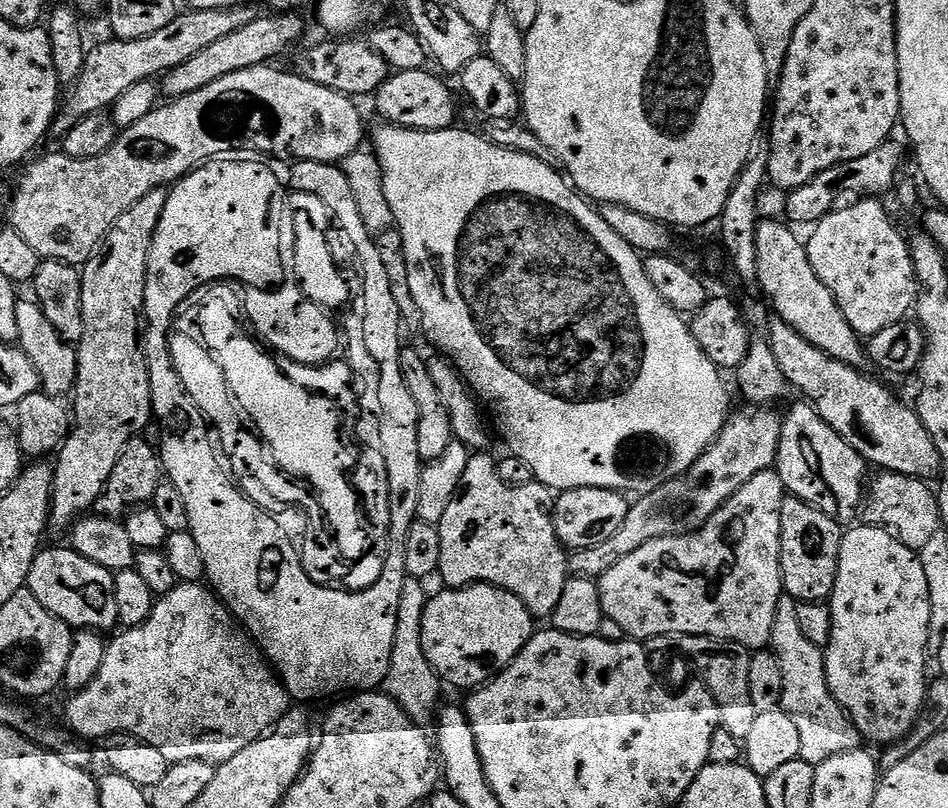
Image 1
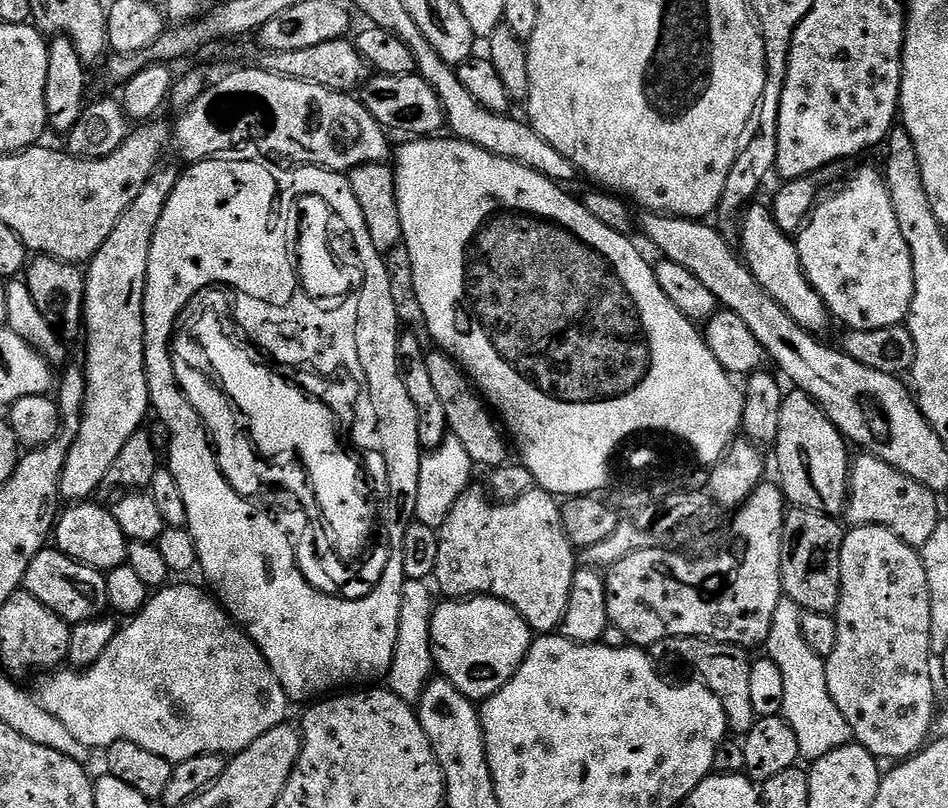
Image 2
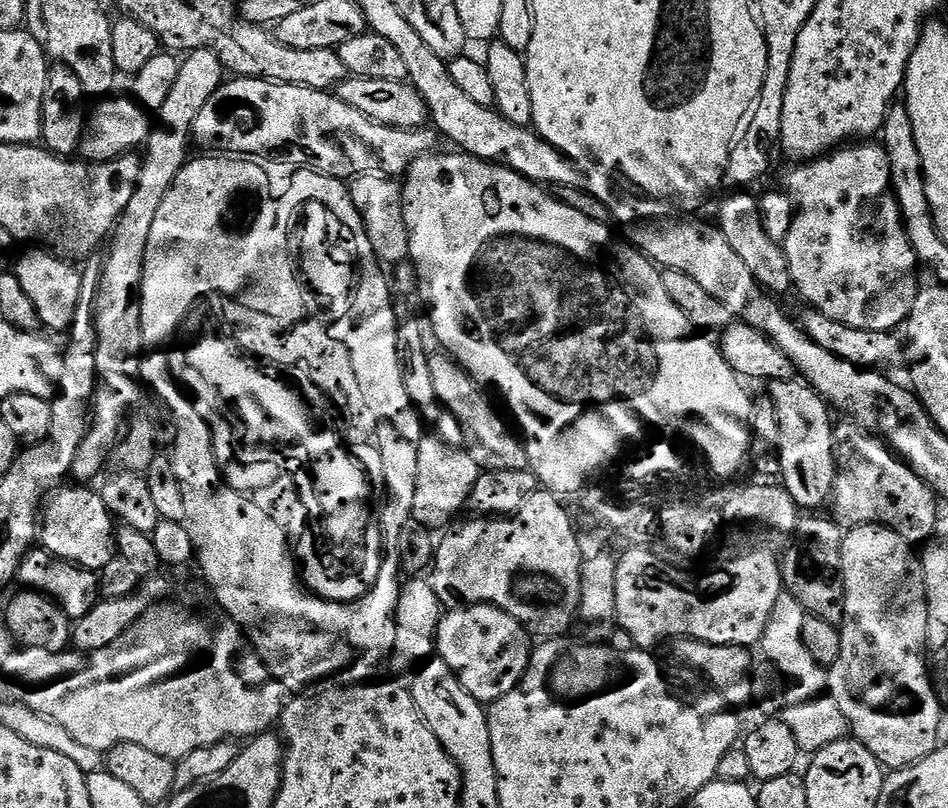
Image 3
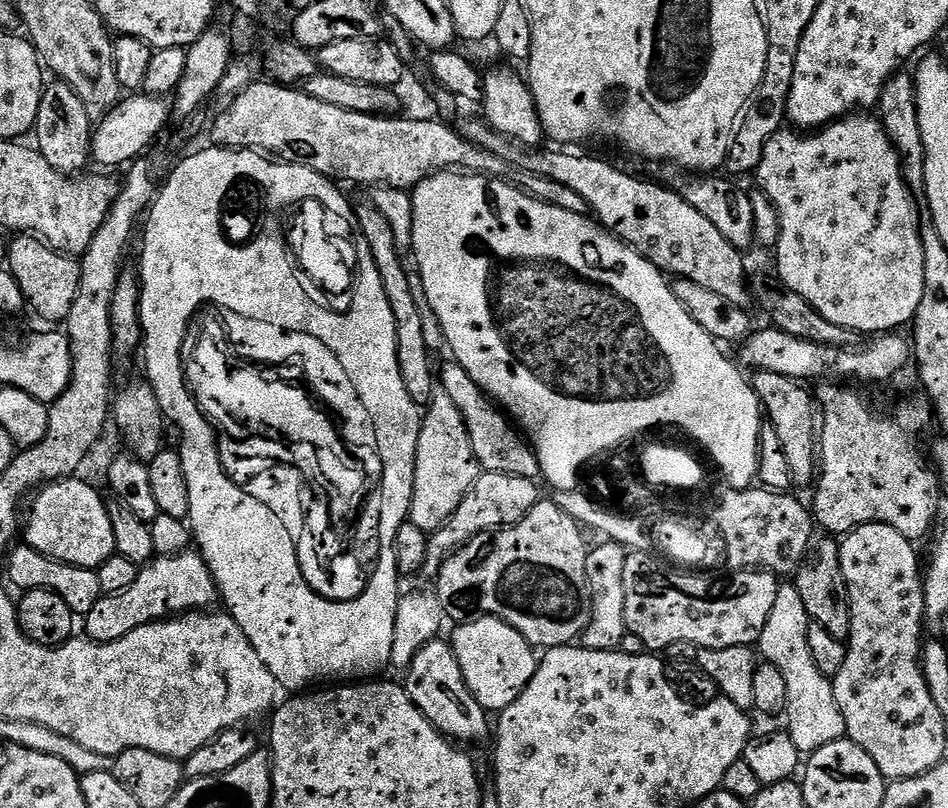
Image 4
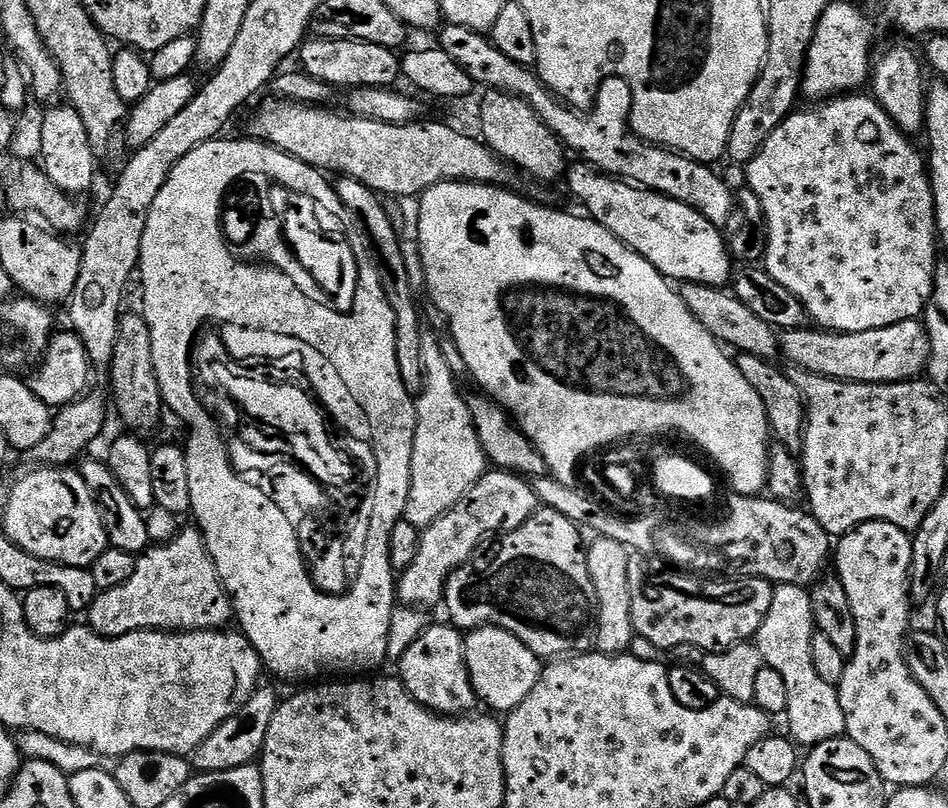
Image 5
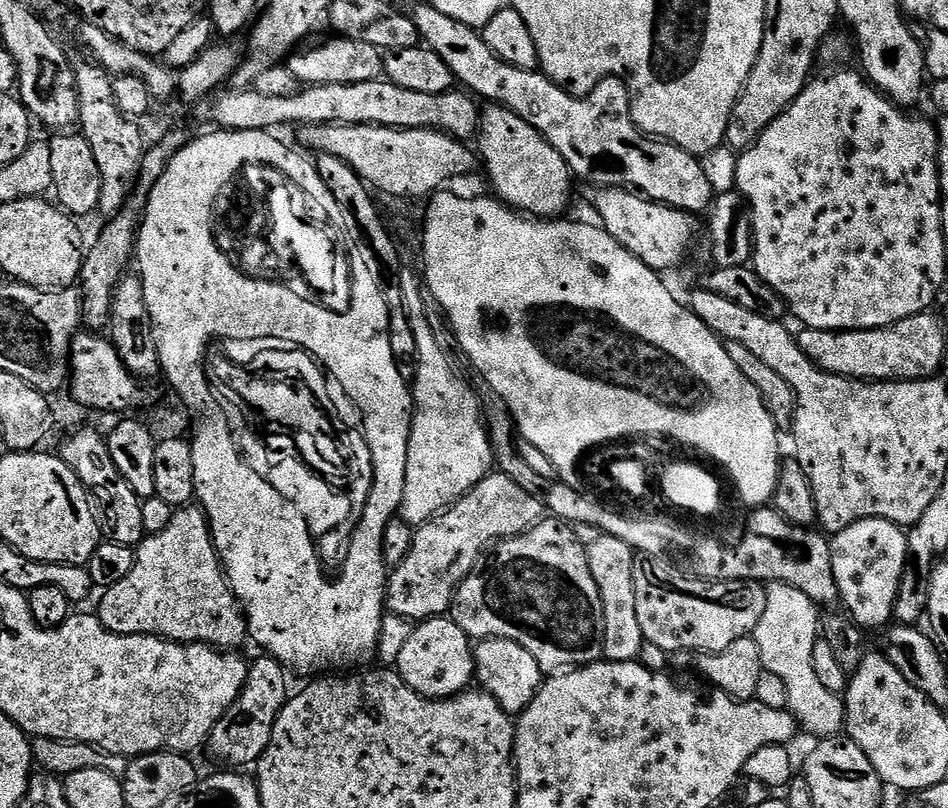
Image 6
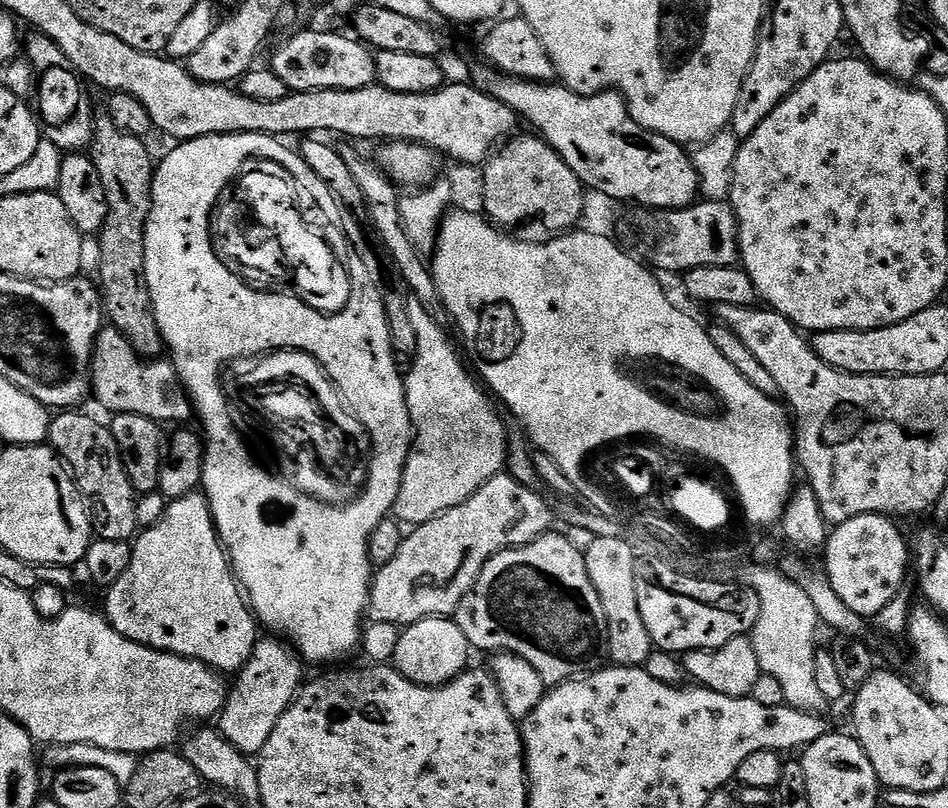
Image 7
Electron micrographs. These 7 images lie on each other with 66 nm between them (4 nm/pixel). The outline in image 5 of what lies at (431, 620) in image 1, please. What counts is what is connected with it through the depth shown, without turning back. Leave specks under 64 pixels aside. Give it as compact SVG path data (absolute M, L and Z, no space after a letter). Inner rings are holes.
M501 628L471 629L464 636L464 653L477 701L496 714L513 712L522 702L526 702L526 694L534 690L542 671L541 657L536 656L526 642Z

